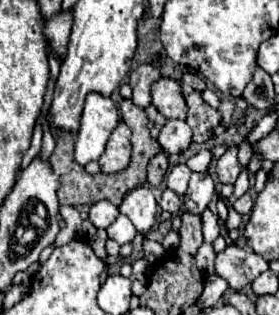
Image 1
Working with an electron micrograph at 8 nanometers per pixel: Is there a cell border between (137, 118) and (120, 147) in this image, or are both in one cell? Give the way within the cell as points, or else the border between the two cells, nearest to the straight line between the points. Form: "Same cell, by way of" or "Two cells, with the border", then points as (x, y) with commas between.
Two cells, with the border (102, 172), (117, 174), (129, 166), (132, 153), (130, 142), (132, 131), (130, 126), (123, 120), (120, 120)

